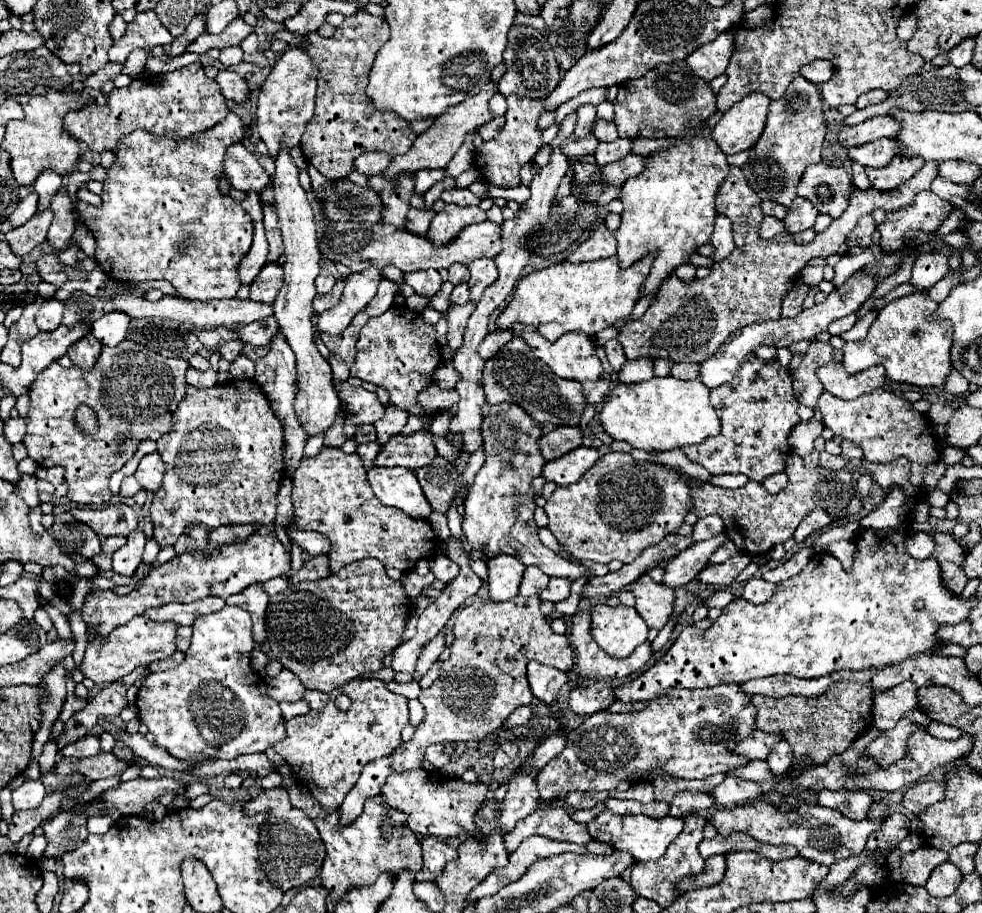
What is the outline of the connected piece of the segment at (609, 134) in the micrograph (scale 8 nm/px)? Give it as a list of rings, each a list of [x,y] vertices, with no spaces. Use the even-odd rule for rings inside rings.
[[[596,117],[596,125],[594,125],[594,137],[598,141],[616,141],[618,139],[618,131],[616,131],[616,125],[612,121],[606,121],[606,119],[600,119]]]

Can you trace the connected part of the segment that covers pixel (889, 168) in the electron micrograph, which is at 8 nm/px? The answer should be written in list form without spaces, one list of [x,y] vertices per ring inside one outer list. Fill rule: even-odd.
[[[896,155],[886,167],[880,167],[880,169],[866,167],[866,175],[874,189],[892,191],[892,189],[898,189],[904,181],[908,181],[918,169],[922,169],[924,163],[926,161],[920,161],[920,157]]]

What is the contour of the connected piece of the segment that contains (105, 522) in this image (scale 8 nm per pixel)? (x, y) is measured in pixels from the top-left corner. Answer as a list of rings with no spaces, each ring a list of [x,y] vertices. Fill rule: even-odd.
[[[124,503],[108,505],[104,509],[74,507],[74,509],[70,509],[70,513],[74,515],[76,521],[90,525],[102,537],[112,537],[112,535],[126,537],[128,533],[132,533],[138,527],[138,513]]]

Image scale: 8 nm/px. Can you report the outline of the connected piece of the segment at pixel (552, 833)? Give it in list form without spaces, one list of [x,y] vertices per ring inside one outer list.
[[[540,807],[526,819],[518,821],[516,829],[504,835],[506,851],[516,851],[518,845],[532,835],[542,835],[552,841],[570,841],[576,845],[586,845],[592,841],[586,827],[572,821],[570,813],[564,807]]]

